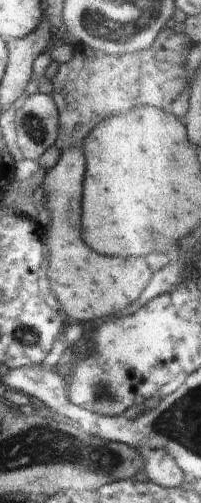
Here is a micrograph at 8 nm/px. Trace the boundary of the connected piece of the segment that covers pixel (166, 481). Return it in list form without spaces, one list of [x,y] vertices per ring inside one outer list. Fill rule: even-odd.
[[[161,449],[149,453],[145,461],[145,471],[153,483],[163,485],[163,487],[179,487],[183,483],[183,471]]]

